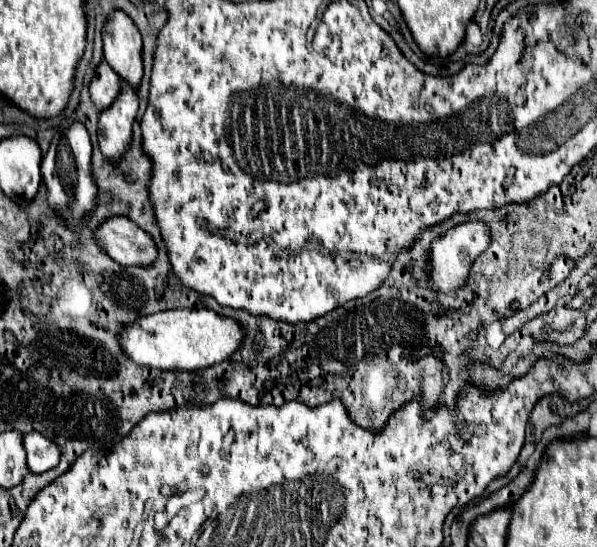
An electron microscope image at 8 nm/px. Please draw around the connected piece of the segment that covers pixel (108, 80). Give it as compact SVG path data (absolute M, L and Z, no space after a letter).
M103 60L97 66L97 72L89 84L89 94L97 110L105 110L113 104L113 100L119 94L119 86L121 86L121 78L117 78L115 70L111 70L111 66Z

